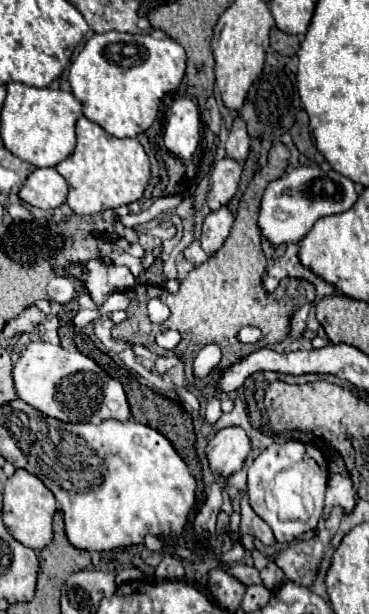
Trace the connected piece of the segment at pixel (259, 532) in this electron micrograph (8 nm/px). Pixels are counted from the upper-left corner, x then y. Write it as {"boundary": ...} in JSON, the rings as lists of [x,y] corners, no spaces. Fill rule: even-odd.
{"boundary":[[[244,494],[242,500],[240,500],[240,514],[242,514],[240,532],[236,532],[236,534],[232,534],[232,536],[240,536],[240,534],[246,532],[246,534],[250,534],[250,536],[262,540],[264,544],[274,544],[274,536],[272,536],[270,526],[250,508],[246,494]]]}

